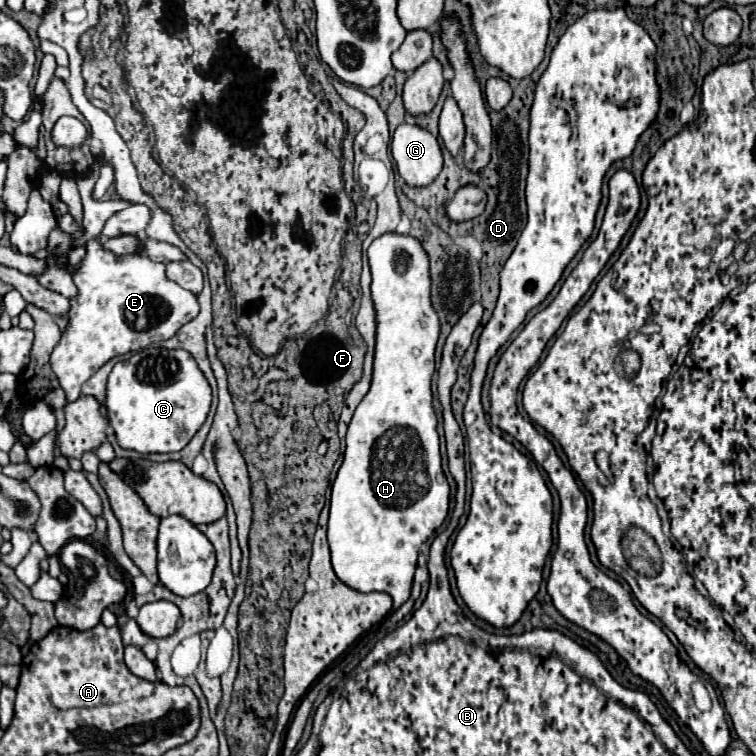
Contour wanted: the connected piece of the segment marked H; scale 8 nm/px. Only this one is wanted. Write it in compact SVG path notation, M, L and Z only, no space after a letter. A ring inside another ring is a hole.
M383 234L377 240L371 242L367 250L367 260L371 266L371 298L375 306L375 356L373 356L373 376L371 376L371 388L367 396L361 400L357 406L353 420L347 428L347 450L343 454L343 464L337 472L337 478L331 486L331 508L329 508L329 548L331 548L331 566L337 574L337 578L347 584L353 590L359 592L387 592L393 598L393 610L397 610L401 604L409 600L411 594L411 584L413 584L413 574L417 566L417 554L419 546L443 524L447 512L449 512L449 484L445 480L445 474L441 470L441 456L439 456L439 434L437 434L437 416L433 412L433 396L431 396L431 376L435 372L435 346L439 338L439 318L435 310L431 308L431 278L429 278L429 258L421 246L419 240L411 236L399 236L399 234Z

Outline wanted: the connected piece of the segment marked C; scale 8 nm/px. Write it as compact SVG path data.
M145 348L135 352L129 360L117 362L107 380L107 398L105 408L109 424L115 430L117 442L125 450L135 450L139 454L155 452L177 452L187 446L193 434L201 428L209 414L211 406L211 388L195 364L189 352L183 350L165 350L165 348Z

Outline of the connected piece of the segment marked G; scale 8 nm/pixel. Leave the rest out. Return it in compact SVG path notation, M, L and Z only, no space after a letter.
M401 124L391 136L391 156L399 176L413 188L431 184L441 168L443 156L437 138L415 124Z

